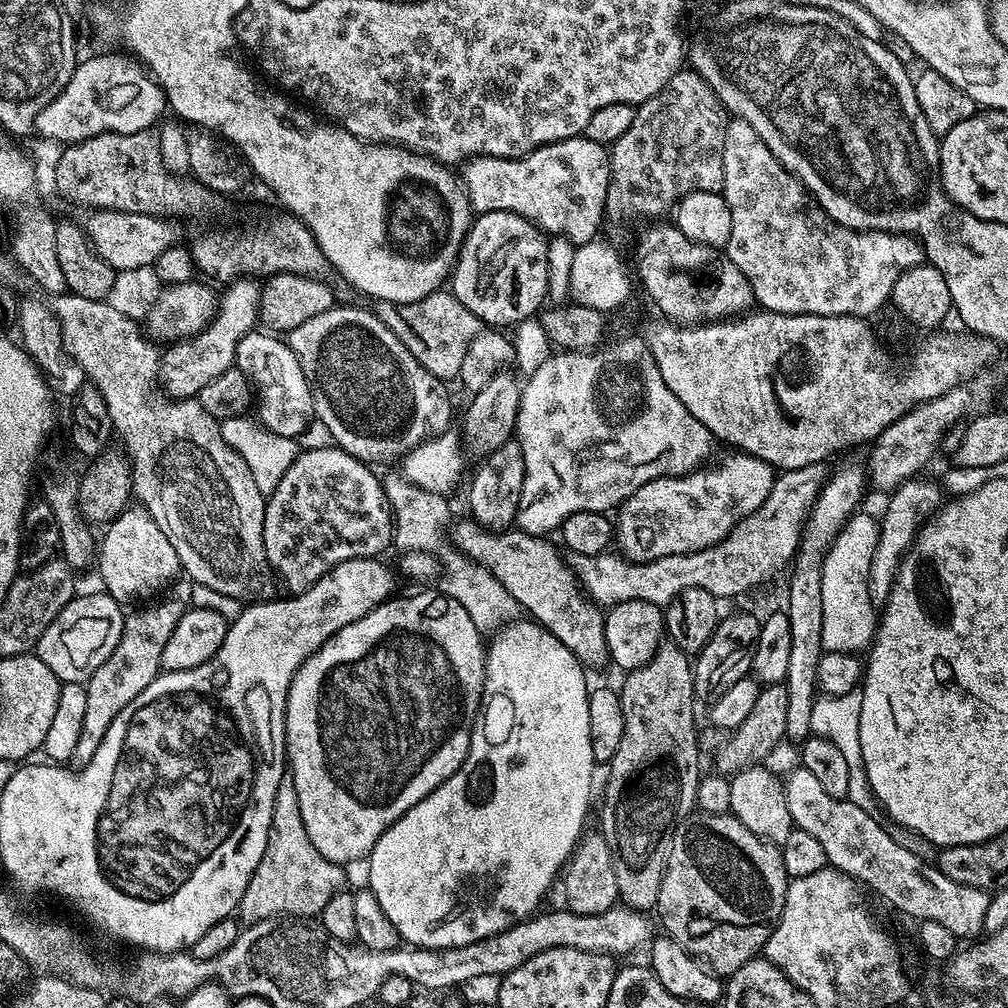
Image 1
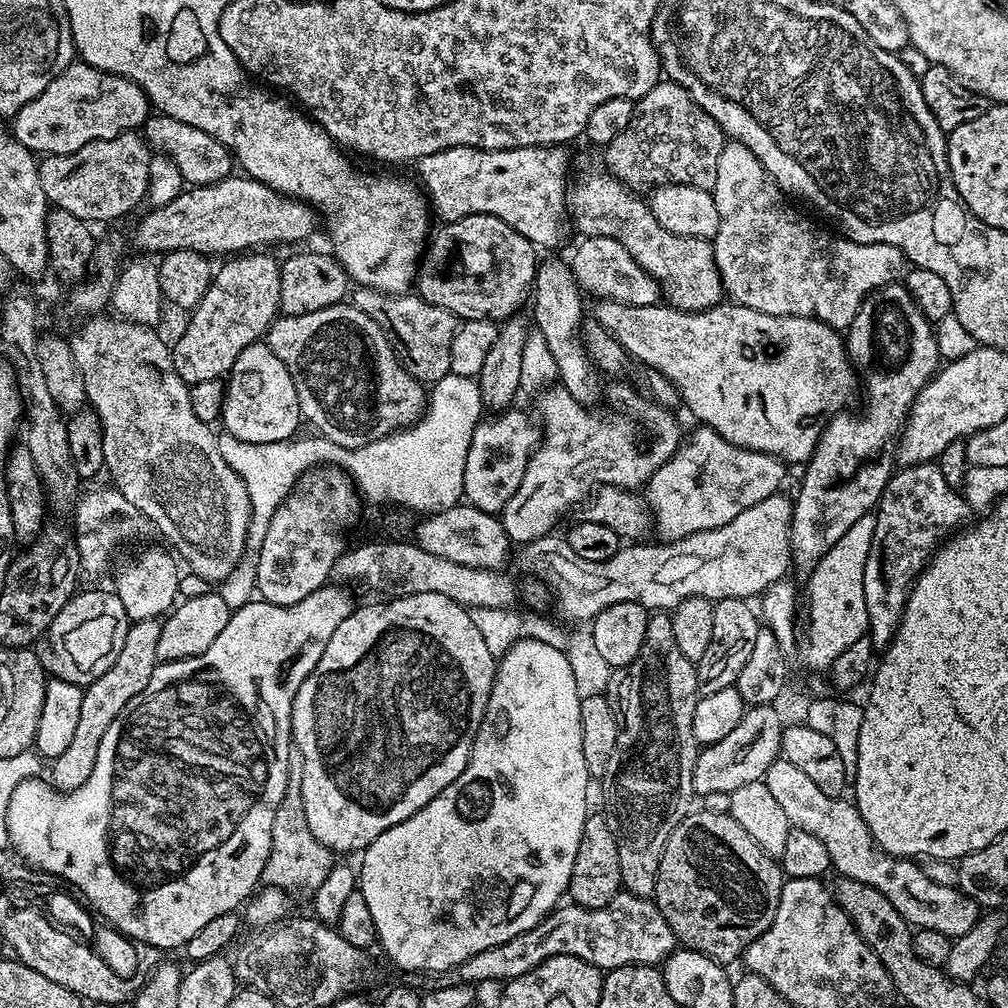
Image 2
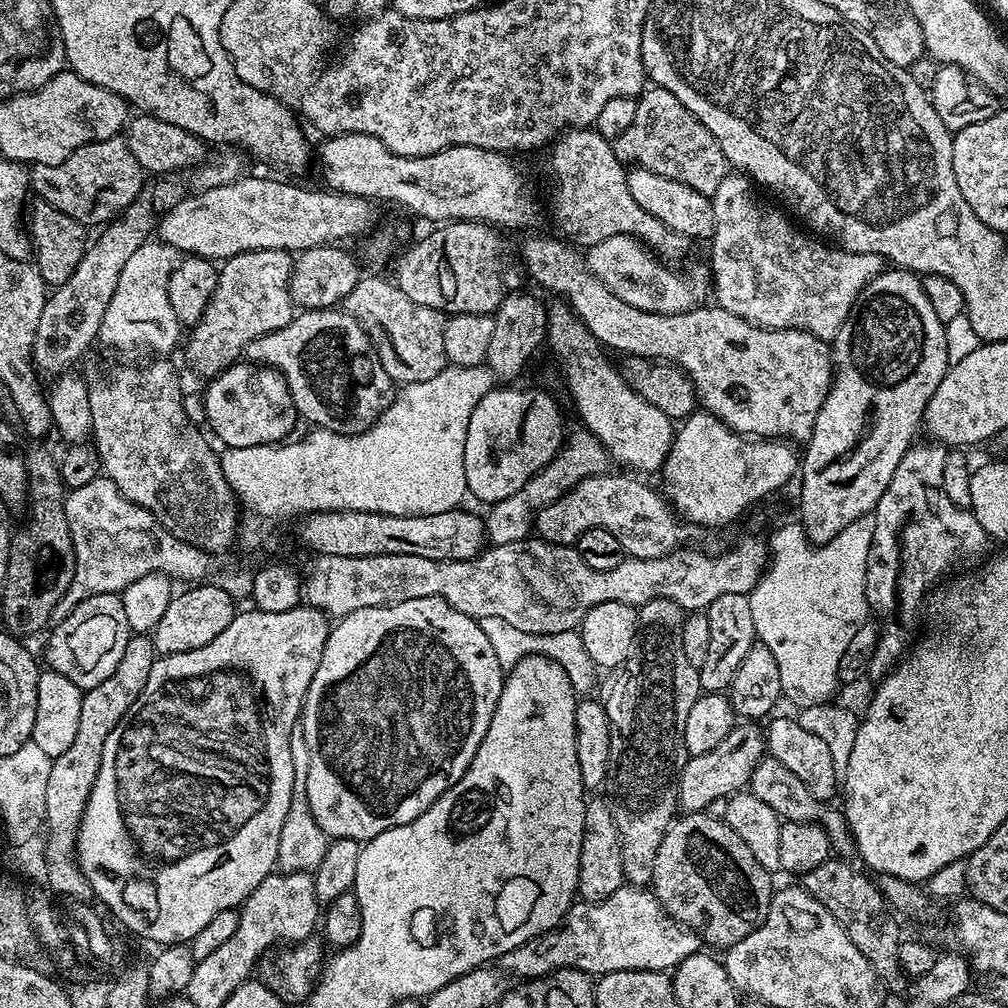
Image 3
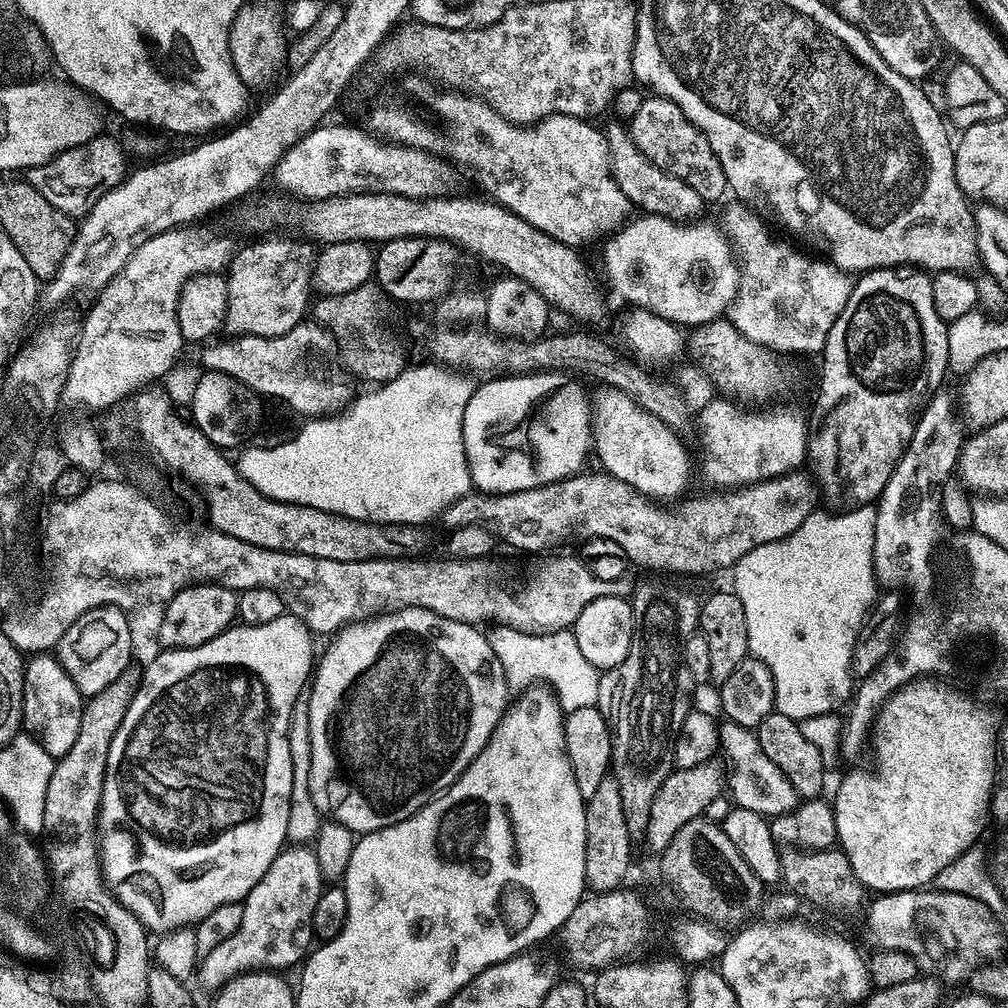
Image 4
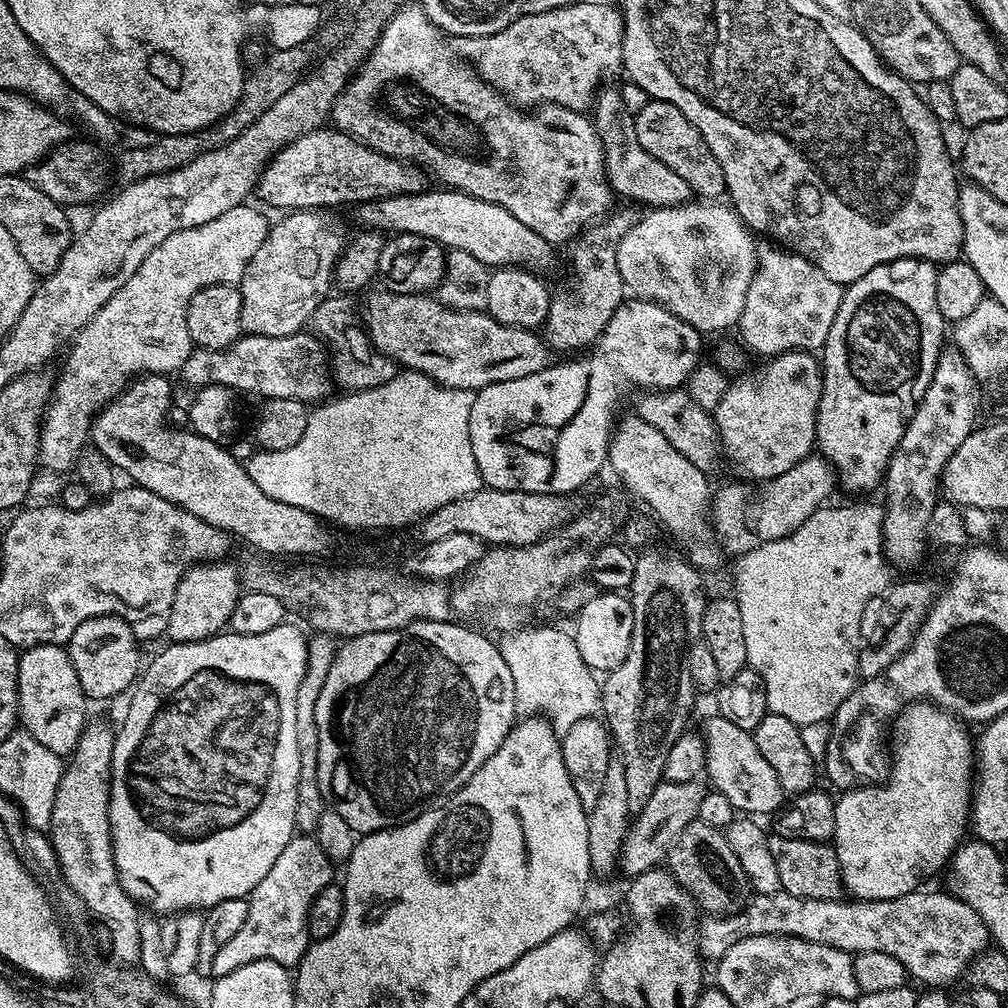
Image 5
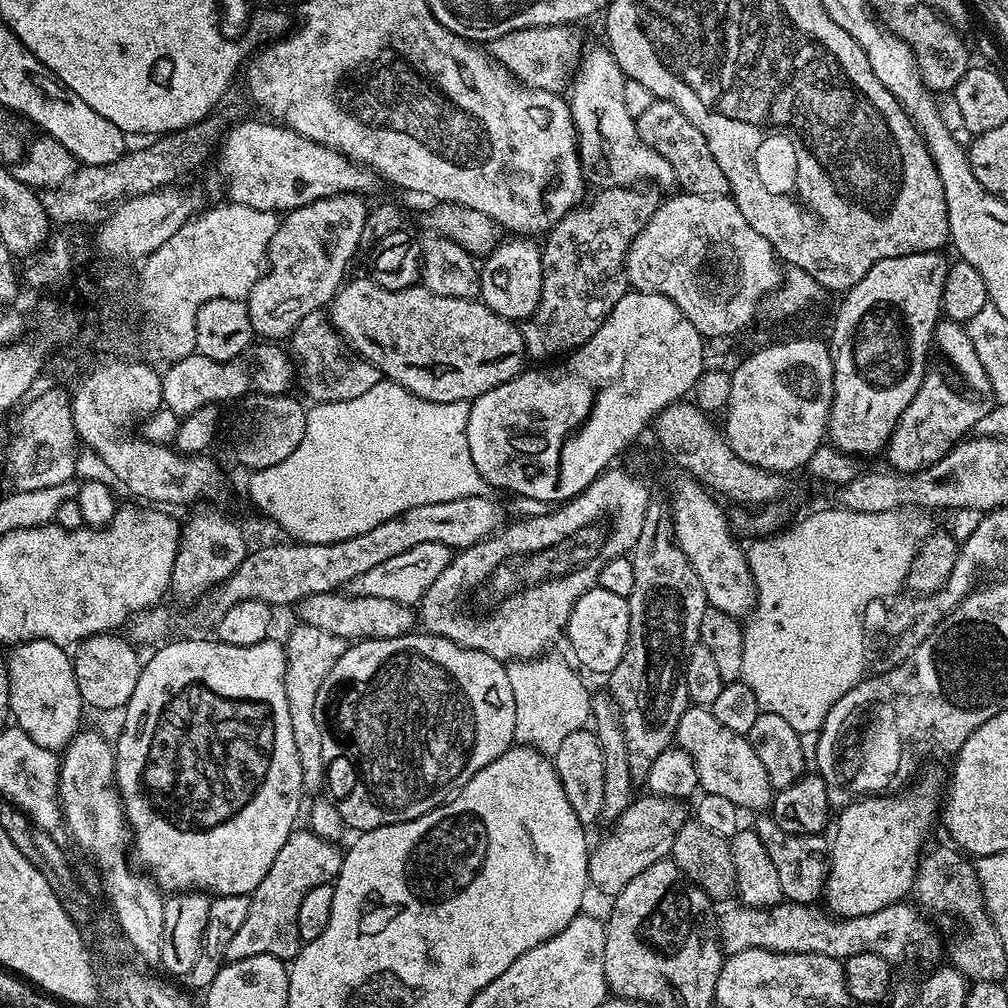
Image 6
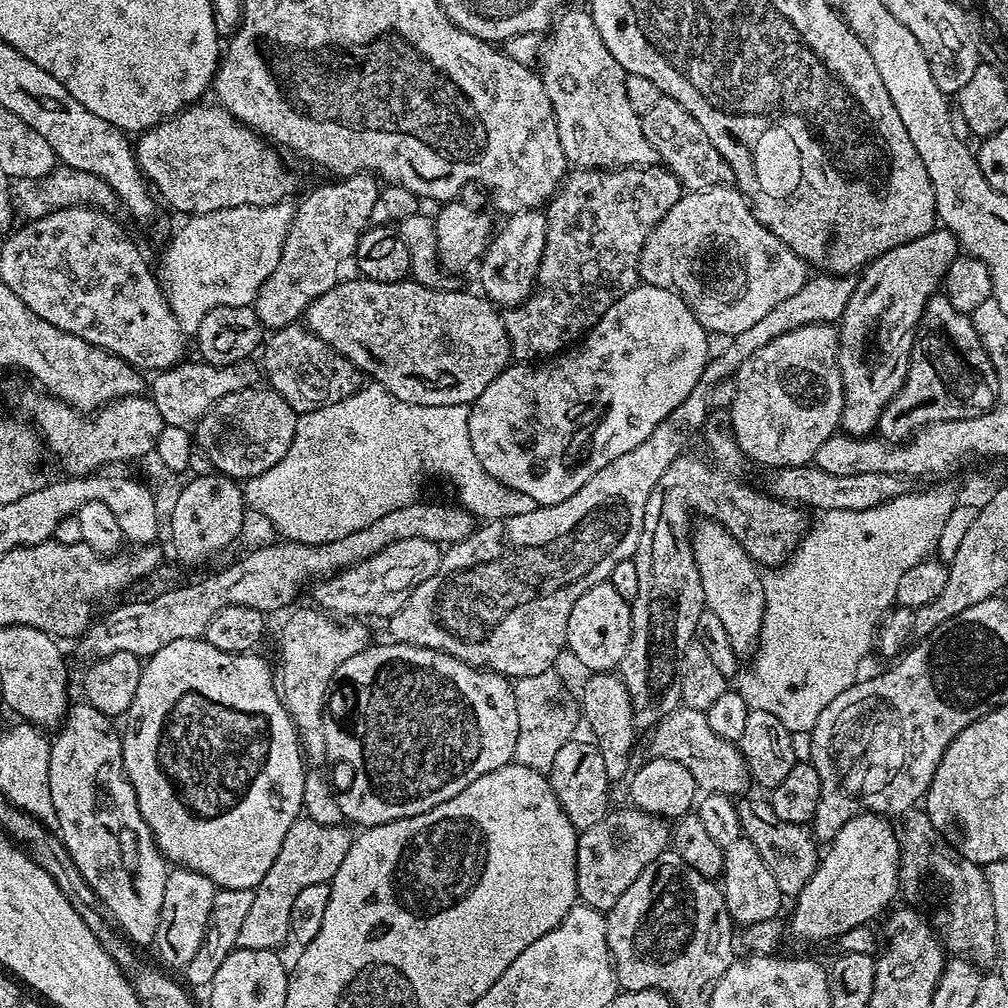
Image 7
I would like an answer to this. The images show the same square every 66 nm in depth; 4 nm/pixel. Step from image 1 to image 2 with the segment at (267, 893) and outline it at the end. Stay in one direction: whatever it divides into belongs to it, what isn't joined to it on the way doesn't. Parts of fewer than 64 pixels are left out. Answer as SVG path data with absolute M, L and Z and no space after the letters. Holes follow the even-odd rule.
M293 746L286 766L286 794L282 794L282 802L278 802L278 814L274 814L270 858L266 858L262 877L263 883L269 889L289 894L316 892L318 886L326 882L326 874L330 874L334 863L333 852L326 846L322 846L318 838L314 838L314 833L310 830L310 822L306 822L306 805L302 802L303 769L302 750Z

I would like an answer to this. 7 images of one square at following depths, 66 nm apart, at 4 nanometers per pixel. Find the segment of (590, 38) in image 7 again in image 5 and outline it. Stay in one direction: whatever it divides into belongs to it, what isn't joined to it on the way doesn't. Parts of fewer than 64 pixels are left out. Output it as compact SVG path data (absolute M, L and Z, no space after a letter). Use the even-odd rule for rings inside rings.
M605 87L594 101L594 113L596 112L594 123L596 132L600 135L600 142L604 146L604 171L608 174L608 185L612 187L613 193L617 197L625 196L628 200L637 200L640 204L648 204L644 206L649 209L676 208L679 204L689 203L694 196L692 187L686 182L682 182L682 178L678 178L678 174L674 174L674 170L670 170L670 166L658 162L658 158L654 158L650 154L646 154L646 150L642 150L636 137L633 117L622 106L619 91L615 87L607 88Z

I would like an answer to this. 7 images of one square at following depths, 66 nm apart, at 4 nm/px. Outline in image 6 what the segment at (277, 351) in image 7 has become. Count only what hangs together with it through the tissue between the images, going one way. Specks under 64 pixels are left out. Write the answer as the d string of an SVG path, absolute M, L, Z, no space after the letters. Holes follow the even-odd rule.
M316 309L306 314L298 322L298 326L288 338L289 353L295 362L296 384L304 390L305 394L315 403L328 403L330 401L349 401L350 398L360 398L371 387L380 384L376 376L366 376L364 360L360 364L352 364L352 374L346 376L346 364L338 362L339 333L331 324L331 319L323 309Z

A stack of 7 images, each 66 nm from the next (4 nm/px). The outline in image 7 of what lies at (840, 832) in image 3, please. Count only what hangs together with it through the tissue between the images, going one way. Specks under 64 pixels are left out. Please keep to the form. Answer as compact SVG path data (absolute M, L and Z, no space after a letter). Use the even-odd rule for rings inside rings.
M683 706L675 708L651 729L649 736L652 736L648 740L649 753L658 758L674 758L674 762L682 762L682 766L694 774L697 789L705 793L721 792L733 798L749 791L750 777L744 755L733 741L714 734L707 711L699 712Z

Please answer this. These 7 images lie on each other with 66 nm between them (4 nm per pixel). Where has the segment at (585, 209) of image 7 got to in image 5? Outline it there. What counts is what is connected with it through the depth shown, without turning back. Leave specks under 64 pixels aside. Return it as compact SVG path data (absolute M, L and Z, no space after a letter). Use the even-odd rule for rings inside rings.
M628 208L622 209L621 212L613 211L603 220L583 229L580 235L567 245L568 264L576 271L576 288L580 291L580 300L584 304L554 302L550 306L542 325L542 339L549 348L559 350L572 348L575 344L592 346L599 340L604 327L626 296L626 289L616 265L616 247L622 237L636 225L637 219L637 213L632 213Z

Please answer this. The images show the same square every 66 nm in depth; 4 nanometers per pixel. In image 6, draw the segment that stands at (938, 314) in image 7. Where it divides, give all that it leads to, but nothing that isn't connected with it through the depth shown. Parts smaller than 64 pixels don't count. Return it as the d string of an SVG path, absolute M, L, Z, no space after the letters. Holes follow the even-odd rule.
M941 319L932 334L932 346L922 382L914 398L901 413L900 421L897 422L887 442L886 453L888 452L888 460L892 463L889 465L897 472L920 472L924 468L929 468L946 455L950 447L949 442L971 433L976 423L986 414L990 414L993 407L990 378L987 377L982 361L974 350L974 343L968 337L967 327L961 326L955 320Z

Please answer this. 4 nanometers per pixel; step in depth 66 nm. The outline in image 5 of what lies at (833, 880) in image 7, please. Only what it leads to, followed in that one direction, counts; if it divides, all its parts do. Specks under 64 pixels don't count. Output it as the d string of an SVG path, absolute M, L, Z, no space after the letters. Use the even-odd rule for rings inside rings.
M923 699L914 700L911 704L905 704L903 708L900 709L898 715L895 717L894 725L892 728L892 731L894 730L893 734L891 731L890 734L890 771L887 773L886 779L883 782L864 782L861 783L859 786L860 788L852 788L849 787L847 790L849 792L844 792L838 799L835 801L836 806L836 813L834 814L834 847L836 850L836 853L838 854L838 862L840 863L840 878L844 882L844 887L847 889L847 891L851 893L855 899L858 900L889 900L890 898L898 898L899 896L905 896L908 892L914 892L917 891L921 887L920 884L923 882L924 879L927 878L928 875L931 874L931 872L936 872L939 870L940 867L947 865L949 861L951 861L953 852L956 851L957 848L960 847L962 841L965 839L964 831L967 833L970 828L970 809L973 807L974 804L974 740L971 740L970 737L968 737L968 732L964 728L965 725L961 723L959 719L955 715L952 714L946 714L945 709L941 708L939 703L936 702L925 702Z

